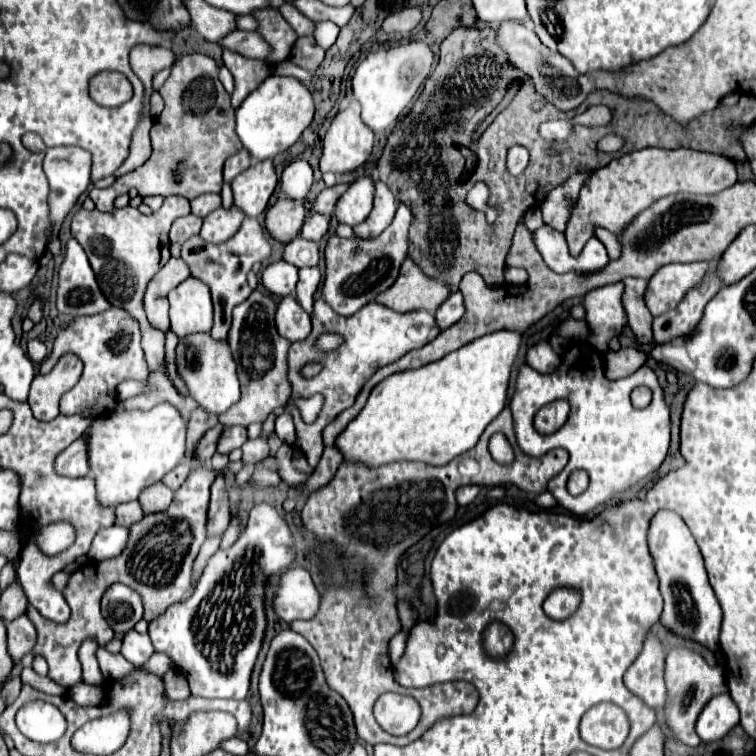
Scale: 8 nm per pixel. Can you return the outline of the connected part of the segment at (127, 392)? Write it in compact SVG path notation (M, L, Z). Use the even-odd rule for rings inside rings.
M126 382L126 384L120 384L118 386L118 398L120 400L126 400L126 398L132 398L136 396L142 388L144 388L146 382Z

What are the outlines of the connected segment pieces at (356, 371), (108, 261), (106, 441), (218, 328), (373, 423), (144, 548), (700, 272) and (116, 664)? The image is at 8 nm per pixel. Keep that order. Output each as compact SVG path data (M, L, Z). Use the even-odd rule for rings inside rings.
M316 300L314 302L314 312L312 312L312 332L308 336L308 340L292 344L288 350L288 380L292 384L292 394L290 400L286 404L286 412L292 414L294 418L294 426L296 426L296 444L302 450L302 454L306 456L306 460L316 466L320 456L322 456L322 430L326 424L330 424L342 410L350 408L358 396L358 392L362 390L362 386L366 384L366 380L382 366L392 364L394 360L402 358L406 352L422 348L424 344L432 342L436 336L440 334L440 330L436 328L436 320L432 312L408 312L408 314L400 314L394 312L382 304L370 302L366 304L362 310L358 310L354 316L340 316L336 314L328 304L324 304L324 300ZM322 334L338 334L344 342L332 350L332 352L322 352L316 348L316 340ZM310 360L318 360L324 364L322 372L310 380L302 378L298 374L298 370L310 362ZM320 392L324 396L324 408L318 416L318 420L314 424L304 424L300 418L300 410L292 404L292 400L296 398L310 398L312 394Z
M168 196L162 208L154 214L142 214L138 208L126 206L122 210L100 212L100 210L80 210L72 218L72 236L78 244L86 250L92 270L98 278L98 284L104 296L110 300L112 306L126 308L138 322L142 330L142 342L146 348L148 368L160 368L164 360L164 334L154 328L144 312L144 292L150 278L166 264L170 258L168 250L168 232L176 218L190 214L190 202L182 200L180 196Z
M158 404L148 412L114 412L96 418L86 430L88 464L96 482L100 506L132 502L138 494L162 480L186 454L186 424L172 404Z
M246 218L240 226L240 230L230 240L226 240L222 244L210 244L210 242L202 240L198 234L192 236L190 240L186 240L186 244L182 244L182 258L190 266L192 276L202 280L204 284L208 284L208 288L212 292L214 326L212 326L210 334L216 340L224 340L228 336L234 306L244 302L252 292L252 288L246 282L246 274L250 272L250 268L256 262L266 260L270 256L270 250L272 250L270 242L264 236L264 230L262 230L262 226L258 224L256 218Z
M510 330L490 332L474 342L454 350L438 362L426 364L416 370L406 370L396 376L382 380L370 394L362 412L346 426L346 430L336 438L334 446L344 456L344 462L364 464L368 468L378 468L382 464L414 460L432 466L444 466L456 456L468 452L476 446L484 428L502 412L506 404L506 384L510 378L510 368L518 354L520 334Z
M196 466L190 470L186 482L174 492L174 500L166 512L146 514L138 524L130 526L130 538L122 554L102 560L102 562L86 562L70 574L66 588L62 590L64 600L68 602L72 614L64 624L52 622L44 618L34 606L28 608L30 620L36 626L38 642L32 652L28 652L22 660L24 666L30 666L36 656L42 656L48 666L48 678L56 684L70 688L78 684L80 666L78 666L78 648L84 640L96 640L98 644L106 644L114 632L101 614L102 594L108 586L122 582L132 590L138 590L142 600L146 600L146 620L154 620L168 606L186 598L190 580L192 580L192 562L198 556L202 542L206 540L206 512L210 500L210 486L218 472L208 466Z
M692 262L692 264L666 264L658 268L658 272L648 280L646 286L646 308L652 316L660 316L682 300L682 296L702 280L708 270L708 262Z
M98 648L96 656L98 656L102 676L106 680L120 680L120 678L124 678L124 676L128 676L130 672L136 670L136 666L126 662L126 658L122 654L112 654L112 652L104 650L104 648Z

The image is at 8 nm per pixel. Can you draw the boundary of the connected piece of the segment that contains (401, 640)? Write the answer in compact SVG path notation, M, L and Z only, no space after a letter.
M400 632L400 634L396 634L396 636L390 640L390 648L388 648L388 650L390 650L390 660L392 660L392 664L402 656L402 652L404 652L404 644L406 644L406 638L408 638L408 636Z

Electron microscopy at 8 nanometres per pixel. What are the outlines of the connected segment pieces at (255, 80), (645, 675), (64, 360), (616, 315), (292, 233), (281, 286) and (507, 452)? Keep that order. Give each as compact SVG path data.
M228 48L222 50L224 66L232 72L234 76L234 92L232 92L232 108L238 108L244 98L258 88L258 84L272 74L270 64L264 60L252 60L246 56L240 56L238 52L230 52Z
M654 634L646 636L640 656L624 674L624 684L630 692L640 696L650 708L664 708L664 658L666 652Z
M76 354L62 356L48 374L35 376L30 386L28 404L36 420L54 420L58 412L58 403L62 395L80 378L82 362Z
M608 284L594 288L584 296L586 324L590 328L588 342L600 350L608 350L608 342L614 334L620 334L626 326L626 312L622 308L622 288L624 284Z
M278 198L278 202L266 212L266 230L274 240L288 244L300 234L304 216L304 204L290 198Z
M284 260L268 264L262 272L262 286L274 294L274 296L290 296L294 294L298 282L298 270L292 264L286 264Z
M498 432L498 434L494 434L490 438L490 454L500 464L511 464L513 462L514 453L510 444L508 444L508 440L506 440L506 436L502 432Z

